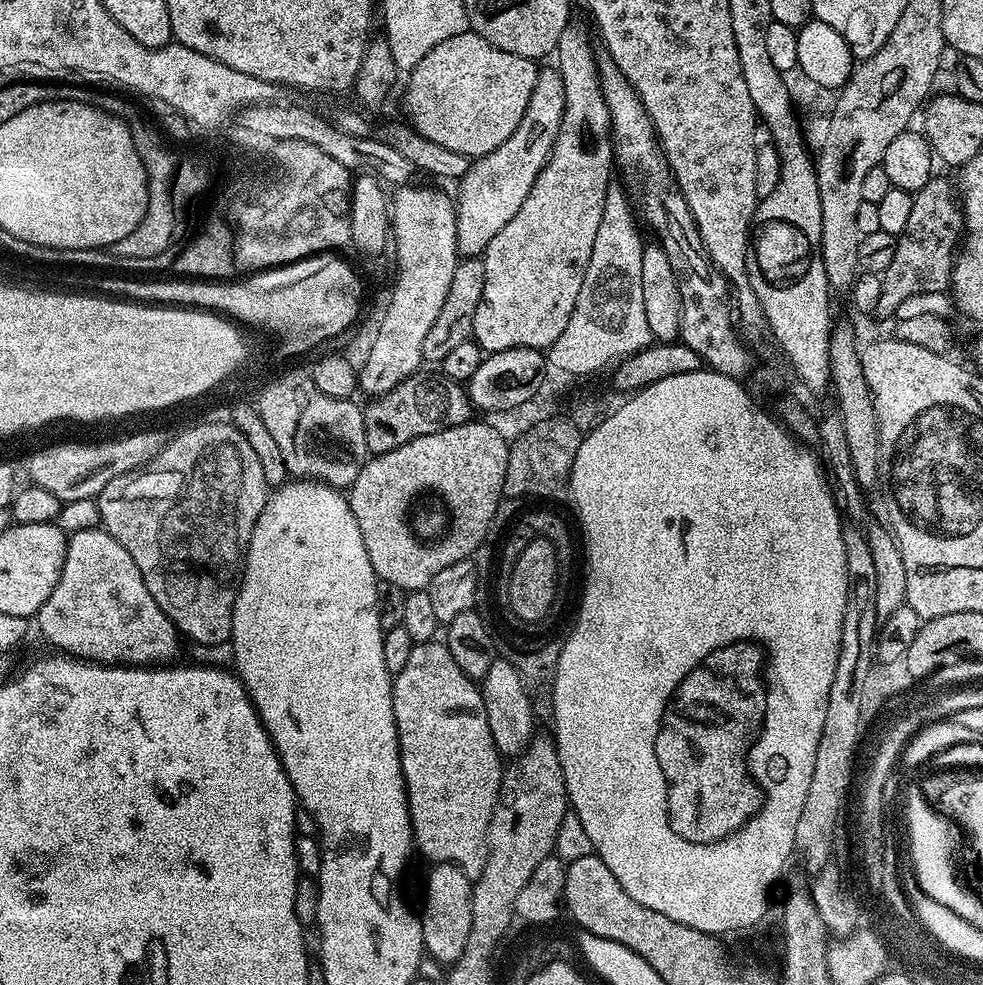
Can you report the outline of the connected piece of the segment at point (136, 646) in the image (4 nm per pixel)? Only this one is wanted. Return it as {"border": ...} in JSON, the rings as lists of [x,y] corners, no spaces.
{"border":[[[103,527],[84,528],[68,536],[68,549],[62,566],[60,581],[54,586],[50,598],[40,607],[34,624],[53,644],[53,649],[81,660],[101,664],[123,664],[125,666],[164,666],[176,652],[178,629],[172,619],[164,613],[162,606],[154,602],[154,594],[146,590],[142,582],[142,570],[134,566],[134,558]]]}

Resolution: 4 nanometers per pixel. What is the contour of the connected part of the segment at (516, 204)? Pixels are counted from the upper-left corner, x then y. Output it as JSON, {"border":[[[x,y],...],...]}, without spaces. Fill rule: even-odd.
{"border":[[[541,67],[536,74],[534,94],[530,94],[526,114],[522,114],[522,122],[518,122],[518,130],[514,130],[498,150],[475,157],[458,180],[460,197],[457,195],[454,200],[458,226],[456,246],[465,257],[479,257],[490,238],[494,238],[494,234],[498,234],[498,230],[502,230],[502,226],[522,210],[522,202],[526,202],[538,174],[552,156],[563,113],[564,87],[559,71],[555,67]]]}

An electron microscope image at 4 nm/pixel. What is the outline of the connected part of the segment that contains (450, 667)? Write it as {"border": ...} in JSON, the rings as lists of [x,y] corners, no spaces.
{"border":[[[447,643],[413,644],[410,659],[400,672],[395,673],[392,681],[392,701],[400,735],[400,761],[408,791],[415,851],[419,855],[421,852],[428,862],[457,864],[474,882],[488,861],[488,827],[504,780],[502,757],[490,734],[490,722],[486,718],[486,706],[477,681],[462,674]]]}

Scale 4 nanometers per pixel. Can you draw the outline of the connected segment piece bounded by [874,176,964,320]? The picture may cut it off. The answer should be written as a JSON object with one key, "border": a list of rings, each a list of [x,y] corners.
{"border":[[[933,176],[922,190],[913,195],[909,221],[896,239],[893,261],[881,273],[883,284],[874,310],[876,318],[893,319],[898,306],[908,298],[918,294],[945,293],[949,289],[956,253],[964,232],[963,225],[963,209],[957,193],[955,196],[948,179]]]}

